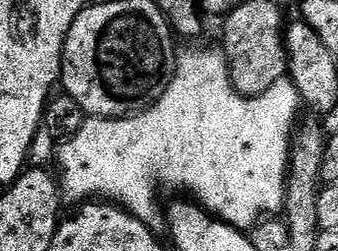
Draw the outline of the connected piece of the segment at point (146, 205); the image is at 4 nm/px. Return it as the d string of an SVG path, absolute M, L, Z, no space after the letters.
M190 44L187 50L179 49L177 51L176 57L174 59L174 75L172 76L172 80L168 84L168 88L164 92L164 96L159 100L159 102L154 103L154 105L150 106L146 110L139 110L136 114L131 114L128 118L92 118L87 117L85 124L80 128L80 132L76 132L72 137L65 139L61 143L62 146L58 150L58 166L62 169L62 174L60 173L60 185L62 188L62 197L65 199L67 203L74 202L73 204L81 204L87 200L105 200L108 202L115 203L119 206L123 206L127 212L129 212L132 216L136 216L141 222L145 222L147 226L154 228L157 227L157 222L161 223L164 218L164 210L163 207L158 207L158 193L161 192L162 186L166 190L187 190L189 197L193 199L193 201L197 202L202 209L206 210L210 214L214 215L215 218L220 219L222 222L228 223L230 226L236 227L237 230L246 232L251 228L257 226L260 222L262 222L264 216L274 216L279 213L286 205L286 171L290 169L290 143L294 136L294 131L296 127L299 125L300 117L298 118L298 109L303 109L304 103L302 97L300 96L300 92L296 88L296 84L290 81L289 77L281 78L280 80L276 80L276 84L272 84L272 88L268 88L268 92L264 92L260 96L256 96L255 98L246 98L243 94L238 94L236 92L236 88L232 84L232 80L230 79L230 63L223 51L221 49L213 50L210 46L194 46L198 44Z

